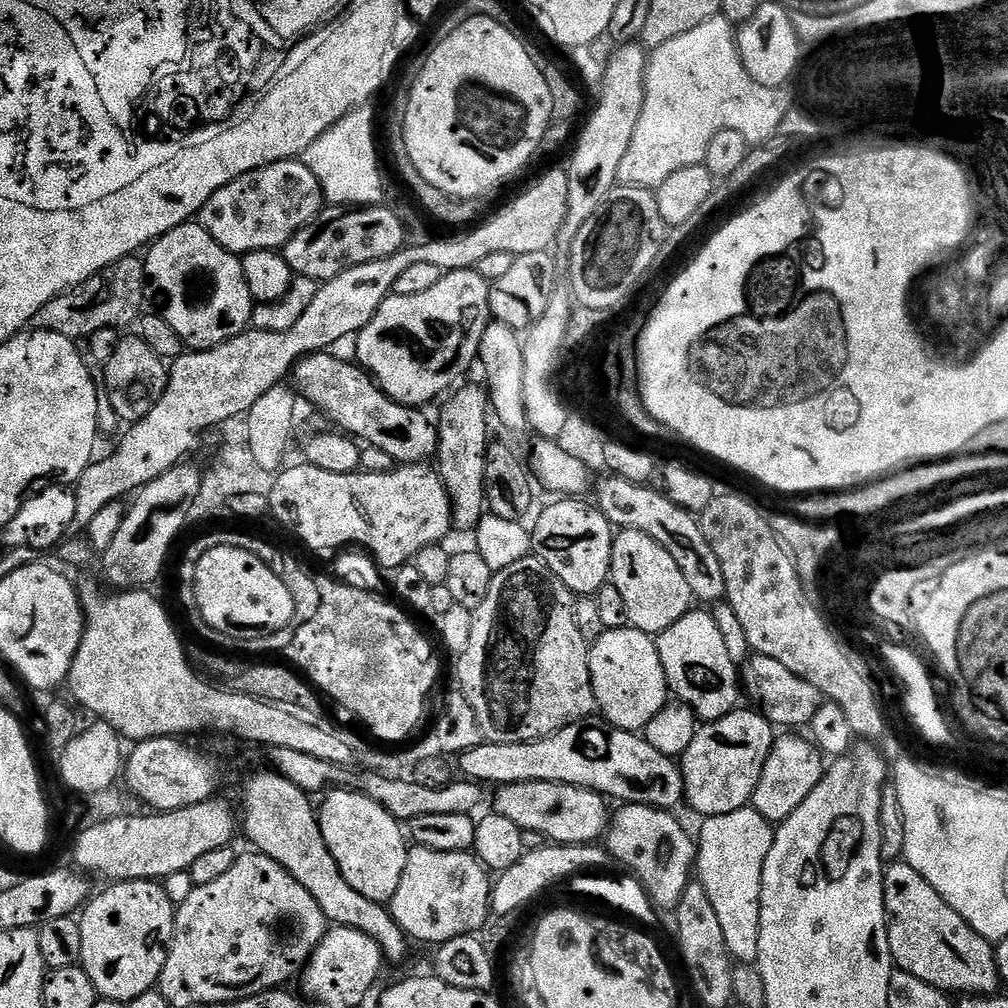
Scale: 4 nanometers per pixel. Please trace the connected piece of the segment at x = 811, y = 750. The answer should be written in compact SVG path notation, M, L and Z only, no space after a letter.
M784 734L781 740L779 737L766 758L762 778L752 795L751 807L770 822L779 822L794 814L794 810L806 802L814 786L818 786L825 774L826 764L820 758L822 759L822 752L811 739L803 740L800 734Z

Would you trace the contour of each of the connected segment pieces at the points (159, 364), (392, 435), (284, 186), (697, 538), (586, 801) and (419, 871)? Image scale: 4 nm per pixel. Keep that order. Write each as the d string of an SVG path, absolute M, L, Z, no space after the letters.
M125 335L119 342L113 357L103 365L104 378L102 388L110 398L110 405L114 408L117 421L131 426L137 424L162 398L168 385L169 369L165 361L160 359L146 342L140 340L139 335Z
M325 350L298 361L290 373L295 391L301 397L304 395L318 411L325 412L341 433L384 450L397 465L427 465L435 461L440 450L440 429L434 426L433 421L432 424L428 421L424 413L427 411L396 403L359 363L351 359L339 360L332 355L336 354Z
M293 158L279 160L234 178L234 182L222 186L222 190L215 192L206 202L206 206L202 206L198 220L214 238L214 242L218 242L227 252L271 252L283 249L284 244L290 242L294 234L298 234L298 230L302 230L320 215L325 204L318 178L314 178L312 171L299 159Z
M613 474L607 478L609 480L602 481L600 489L596 492L597 501L595 500L595 503L601 514L608 519L608 523L620 530L633 528L642 530L642 534L650 534L650 538L654 538L654 542L658 542L668 551L670 558L674 558L674 562L678 562L678 570L682 570L686 583L690 586L693 597L697 601L705 600L708 604L714 603L715 600L723 601L726 578L722 578L722 566L718 566L718 558L714 558L714 550L710 550L710 542L706 542L706 538L702 538L699 519L693 513L687 512L685 508L679 508L663 491L655 492L652 486L635 484Z
M518 782L502 784L495 789L495 815L510 818L526 831L537 831L552 844L588 846L603 837L610 827L609 801L599 792L558 782Z
M413 847L406 858L406 870L398 890L390 901L392 917L402 926L402 930L413 941L439 946L459 936L479 933L480 927L490 920L493 881L483 864L472 852L439 852L429 848Z

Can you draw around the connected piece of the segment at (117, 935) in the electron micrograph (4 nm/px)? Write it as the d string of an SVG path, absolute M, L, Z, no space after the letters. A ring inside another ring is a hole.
M121 880L107 885L105 892L91 897L79 913L81 928L81 956L79 967L94 982L97 997L117 1000L126 1006L134 998L153 991L160 983L160 975L166 966L168 945L176 929L176 908L166 898L163 887L156 880Z

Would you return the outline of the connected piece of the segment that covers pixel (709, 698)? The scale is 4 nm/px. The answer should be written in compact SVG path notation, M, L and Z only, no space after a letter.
M690 610L674 626L655 637L662 670L668 679L671 695L696 711L701 721L717 720L736 711L742 692L742 680L736 677L732 652L724 641L724 632L708 612Z

